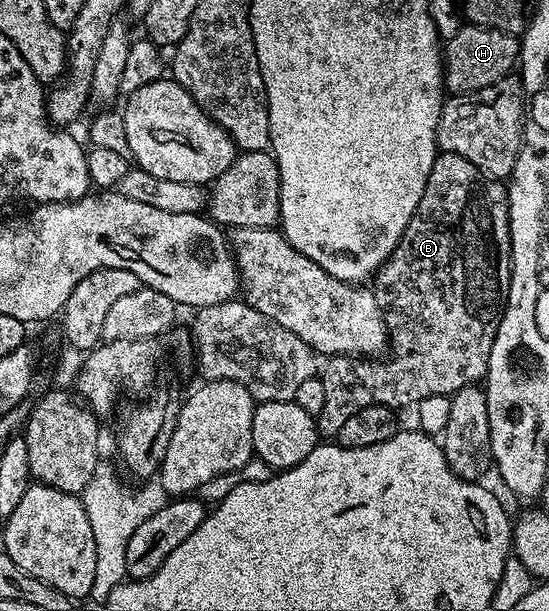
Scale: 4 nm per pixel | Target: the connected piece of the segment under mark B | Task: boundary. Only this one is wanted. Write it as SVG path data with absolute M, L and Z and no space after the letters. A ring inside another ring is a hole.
M439 152L434 158L434 166L428 175L428 183L424 187L424 195L420 195L420 203L408 223L408 227L390 259L402 273L398 277L406 277L402 285L392 288L394 298L390 301L390 309L398 316L393 329L398 332L398 343L392 347L392 353L402 369L410 369L406 373L406 381L402 381L402 389L398 389L398 401L407 401L410 406L410 397L417 397L419 401L429 397L445 397L453 395L458 389L485 378L489 356L492 353L492 343L496 339L498 324L502 318L502 311L506 307L506 296L510 286L510 228L508 227L508 203L506 201L507 186L501 180L491 179L482 174L472 163L455 153Z

